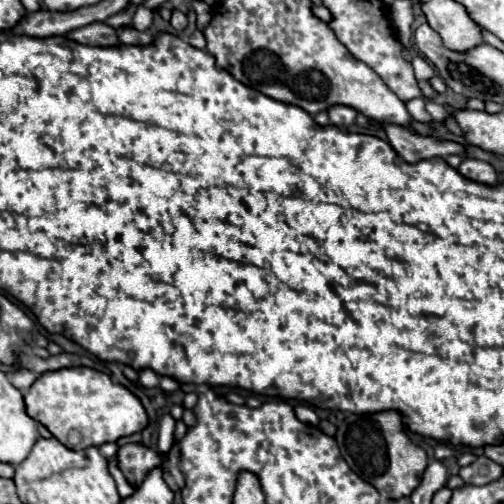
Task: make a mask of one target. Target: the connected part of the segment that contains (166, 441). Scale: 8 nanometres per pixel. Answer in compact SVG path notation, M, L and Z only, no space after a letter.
M168 413L160 419L160 433L158 433L158 451L164 455L170 451L172 441L174 441L174 417L170 417Z

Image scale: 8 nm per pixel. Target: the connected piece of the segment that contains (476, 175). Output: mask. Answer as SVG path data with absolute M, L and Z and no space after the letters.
M464 159L458 167L458 173L470 181L484 183L484 185L496 185L496 171L490 163L478 161L478 159Z

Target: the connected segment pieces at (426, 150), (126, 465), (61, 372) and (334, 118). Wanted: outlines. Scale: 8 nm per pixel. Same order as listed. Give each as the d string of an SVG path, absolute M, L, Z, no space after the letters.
M374 121L376 125L380 125L384 131L386 131L386 137L388 137L388 143L392 145L392 149L408 163L416 163L416 161L422 161L422 159L432 159L432 157L446 157L446 155L462 155L464 147L458 145L458 143L452 143L452 141L436 141L434 137L422 137L418 133L414 133L412 129L406 129L406 127L398 127L398 125L390 125L390 123L378 123Z
M126 443L118 449L116 453L116 461L120 471L124 473L126 481L138 489L140 483L144 481L144 477L154 469L160 467L162 463L162 455L142 443Z
M72 367L72 369L58 369L58 371L42 373L32 383L32 387L24 393L24 407L26 407L26 413L38 423L42 423L62 445L66 445L68 449L76 449L76 451L96 447L102 443L114 443L120 437L138 433L148 425L148 415L142 403L124 385L112 383L112 379L106 373L100 373L90 367Z
M334 105L332 109L328 109L328 115L330 115L330 123L336 127L348 127L356 119L356 111L346 105Z

